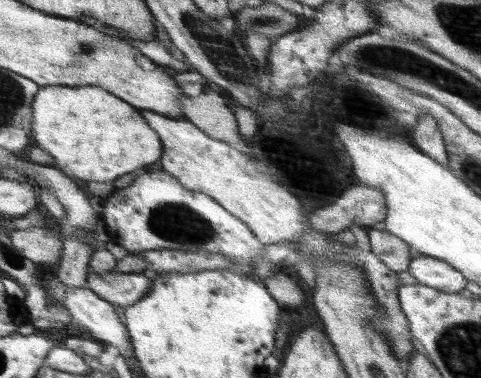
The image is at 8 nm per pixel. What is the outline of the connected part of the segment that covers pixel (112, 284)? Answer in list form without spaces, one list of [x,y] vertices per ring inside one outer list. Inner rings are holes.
[[[88,267],[86,287],[105,301],[126,308],[151,291],[152,280],[142,273],[95,273]]]

